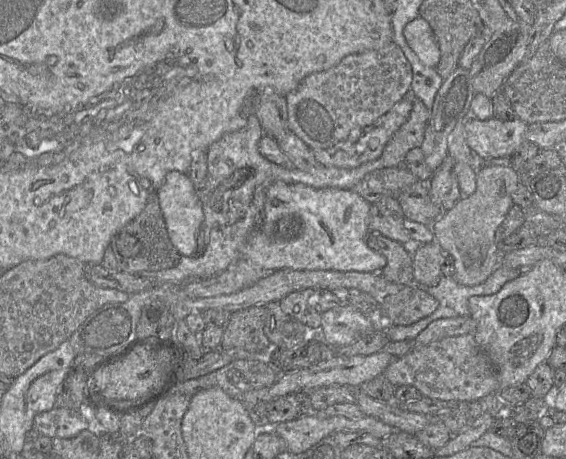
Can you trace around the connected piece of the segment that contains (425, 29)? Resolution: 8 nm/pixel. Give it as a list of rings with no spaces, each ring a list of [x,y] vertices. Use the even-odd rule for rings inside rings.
[[[418,16],[407,23],[403,34],[410,48],[425,66],[437,66],[440,58],[438,41],[430,24],[425,19]]]

